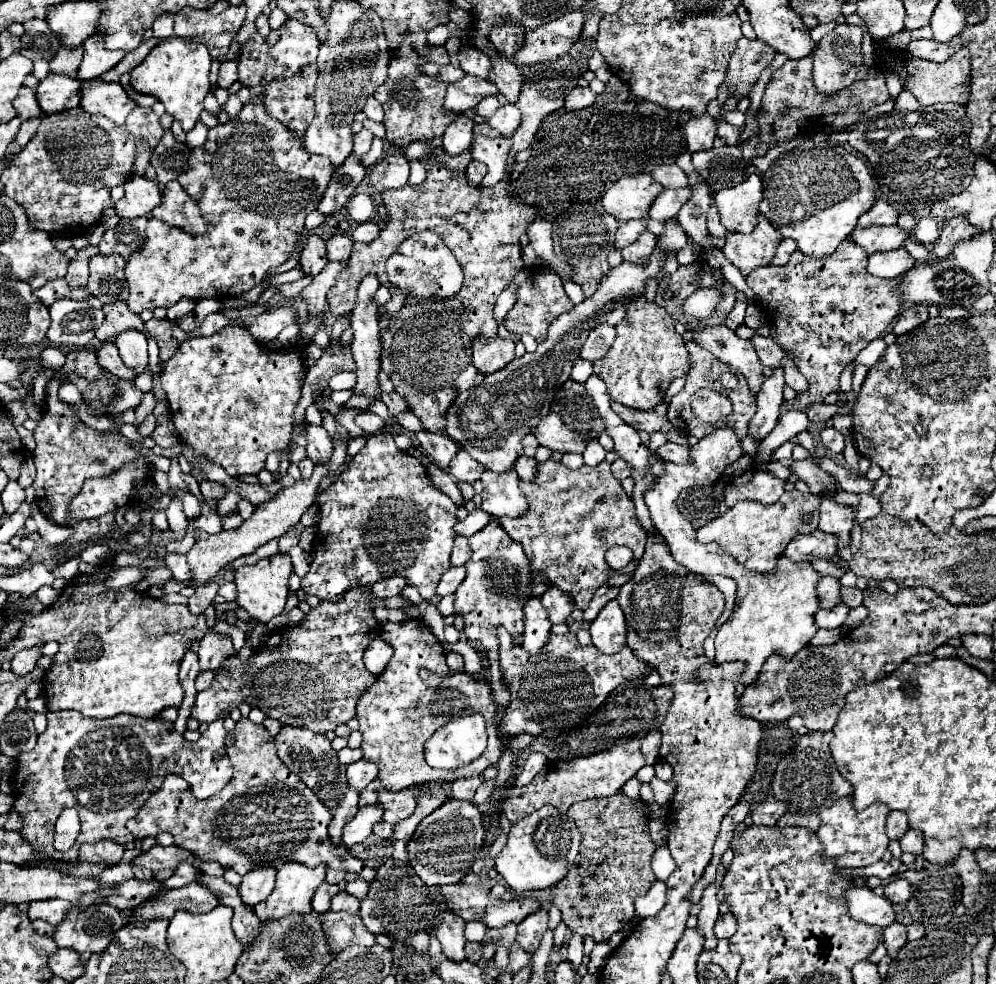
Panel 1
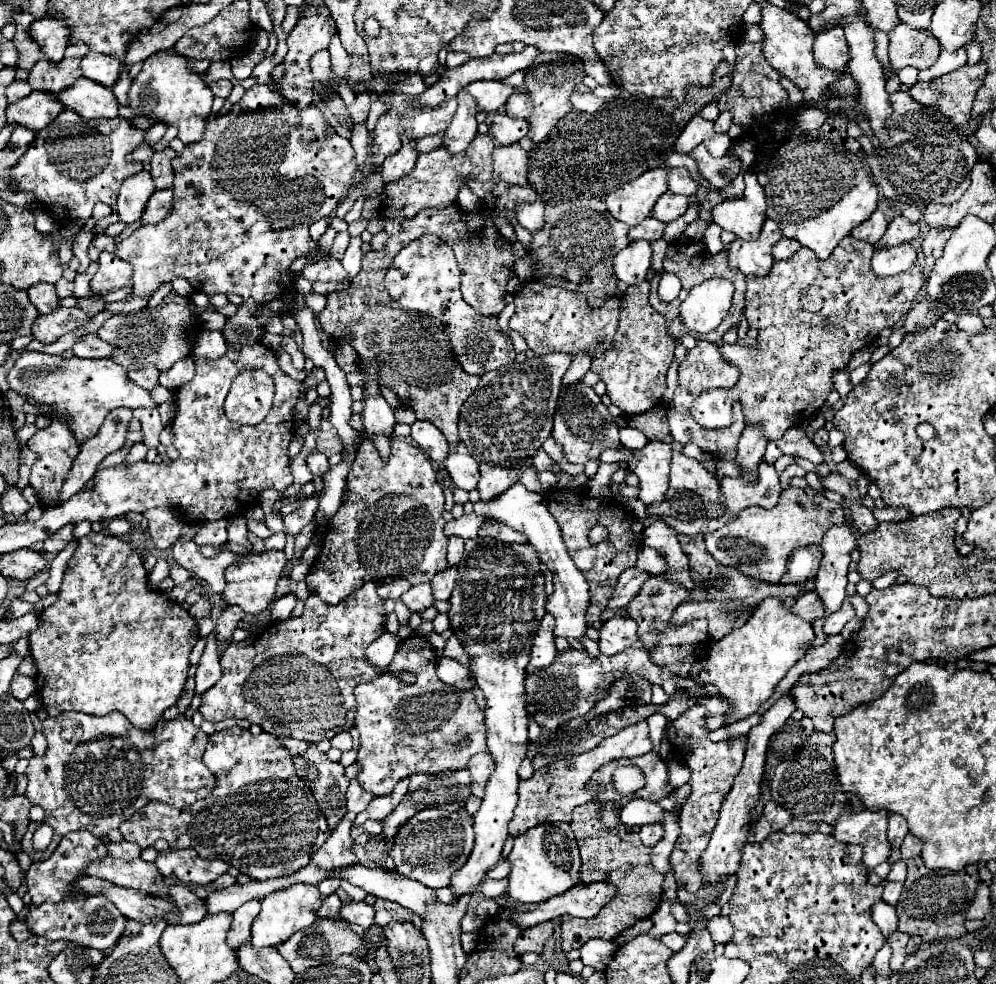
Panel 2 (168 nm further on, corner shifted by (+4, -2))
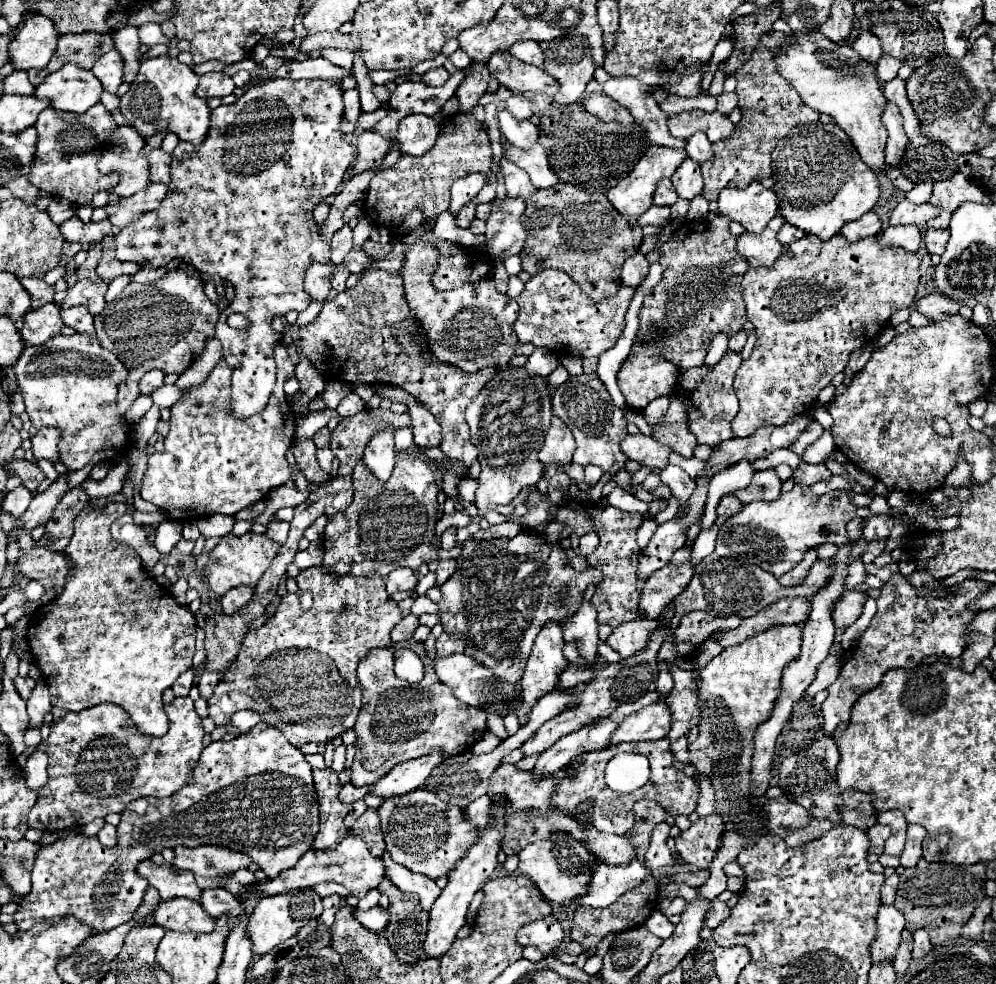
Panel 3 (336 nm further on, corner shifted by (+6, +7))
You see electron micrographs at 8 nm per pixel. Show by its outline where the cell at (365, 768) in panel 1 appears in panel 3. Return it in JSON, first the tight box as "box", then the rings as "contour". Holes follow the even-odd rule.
{"box":[338,784,370,804],"contour":[[[344,784],[342,790],[340,790],[340,794],[338,794],[338,798],[344,804],[352,804],[356,800],[362,800],[364,794],[368,794],[368,792],[370,792],[370,788],[356,788],[352,784]]]}

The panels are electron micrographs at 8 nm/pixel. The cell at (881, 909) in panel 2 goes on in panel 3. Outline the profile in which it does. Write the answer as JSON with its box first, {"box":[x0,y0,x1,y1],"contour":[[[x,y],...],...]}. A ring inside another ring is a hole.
{"box":[870,906,904,964],"contour":[[[880,906],[876,916],[876,938],[870,944],[872,962],[888,964],[894,960],[904,924],[904,916],[894,906]]]}

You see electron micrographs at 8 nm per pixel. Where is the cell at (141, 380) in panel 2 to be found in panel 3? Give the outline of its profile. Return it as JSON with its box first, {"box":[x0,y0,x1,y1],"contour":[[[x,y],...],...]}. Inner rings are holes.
{"box":[140,370,164,394],"contour":[[[152,370],[148,372],[142,380],[140,380],[140,392],[142,394],[152,394],[156,388],[160,388],[164,384],[164,372],[160,370]]]}

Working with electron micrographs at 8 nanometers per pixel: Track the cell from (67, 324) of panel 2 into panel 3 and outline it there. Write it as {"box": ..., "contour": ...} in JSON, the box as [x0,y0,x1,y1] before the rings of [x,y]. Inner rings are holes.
{"box":[22,304,64,346],"contour":[[[46,304],[40,310],[32,310],[24,316],[24,328],[22,338],[30,346],[40,346],[46,340],[60,334],[64,322],[60,316],[58,304]]]}

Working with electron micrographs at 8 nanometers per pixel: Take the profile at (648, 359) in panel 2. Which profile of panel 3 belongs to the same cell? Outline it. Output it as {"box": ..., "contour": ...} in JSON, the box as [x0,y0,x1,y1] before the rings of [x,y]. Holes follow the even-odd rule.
{"box":[618,346,678,410],"contour":[[[634,346],[632,354],[626,358],[618,374],[618,384],[626,396],[628,406],[634,410],[644,410],[654,398],[668,396],[676,384],[676,370],[678,368],[672,366],[672,362],[664,362],[664,358],[660,358],[656,346]]]}

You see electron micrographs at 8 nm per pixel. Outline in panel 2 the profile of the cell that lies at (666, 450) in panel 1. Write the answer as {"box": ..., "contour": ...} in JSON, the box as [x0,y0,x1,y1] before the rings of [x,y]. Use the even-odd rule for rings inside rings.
{"box":[670,453,722,517],"contour":[[[672,453],[672,473],[670,473],[670,487],[674,489],[690,489],[698,493],[706,503],[706,515],[718,517],[722,513],[720,507],[720,491],[718,481],[710,475],[698,459],[690,459],[684,453]]]}

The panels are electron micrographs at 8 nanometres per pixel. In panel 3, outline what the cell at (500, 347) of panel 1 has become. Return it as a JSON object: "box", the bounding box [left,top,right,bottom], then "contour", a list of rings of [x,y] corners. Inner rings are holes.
{"box":[404,240,518,372],"contour":[[[426,240],[416,242],[404,258],[404,290],[412,314],[426,332],[432,354],[440,362],[466,372],[478,372],[488,366],[506,368],[518,346],[514,334],[518,316],[516,300],[498,292],[490,276],[478,284],[464,284],[450,292],[438,292],[430,282],[432,270],[436,270],[436,248]]]}

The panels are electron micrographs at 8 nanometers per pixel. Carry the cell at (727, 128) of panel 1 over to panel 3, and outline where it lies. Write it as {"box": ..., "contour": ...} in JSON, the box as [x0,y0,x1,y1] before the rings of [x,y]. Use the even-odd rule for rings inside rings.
{"box":[718,92,738,114],"contour":[[[722,92],[718,96],[718,112],[730,114],[736,108],[736,102],[738,102],[738,98],[736,98],[734,92]]]}

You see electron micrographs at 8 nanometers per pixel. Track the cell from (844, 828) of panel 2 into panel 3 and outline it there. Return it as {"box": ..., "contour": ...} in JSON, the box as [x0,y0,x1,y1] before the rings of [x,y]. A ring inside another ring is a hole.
{"box":[868,826,890,854],"contour":[[[872,826],[870,830],[868,830],[868,838],[870,838],[870,852],[874,852],[874,854],[882,854],[884,852],[884,842],[888,840],[888,836],[890,836],[890,830],[886,828],[886,826]]]}

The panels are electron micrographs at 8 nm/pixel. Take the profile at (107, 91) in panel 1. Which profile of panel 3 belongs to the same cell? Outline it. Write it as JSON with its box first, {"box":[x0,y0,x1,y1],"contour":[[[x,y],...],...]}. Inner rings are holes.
{"box":[36,62,102,114],"contour":[[[74,62],[64,64],[60,70],[48,74],[40,86],[36,86],[36,98],[48,98],[50,108],[62,112],[82,114],[96,102],[100,102],[102,94],[100,80]]]}

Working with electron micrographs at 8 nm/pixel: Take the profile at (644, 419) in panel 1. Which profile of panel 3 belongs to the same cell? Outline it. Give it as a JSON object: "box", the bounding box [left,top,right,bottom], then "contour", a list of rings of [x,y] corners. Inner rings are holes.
{"box":[654,394,696,458],"contour":[[[670,394],[670,408],[660,424],[654,426],[654,438],[668,444],[674,452],[684,458],[692,458],[696,448],[696,436],[688,428],[688,412],[675,394]]]}

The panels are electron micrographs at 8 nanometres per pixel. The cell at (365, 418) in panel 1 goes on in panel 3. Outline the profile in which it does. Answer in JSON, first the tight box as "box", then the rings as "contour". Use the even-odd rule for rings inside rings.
{"box":[336,392,366,416],"contour":[[[350,392],[350,394],[338,404],[336,412],[338,412],[340,416],[354,416],[356,412],[360,412],[360,410],[364,410],[364,408],[366,408],[366,406],[364,406],[364,402],[360,400],[360,396],[354,394],[354,392]]]}

